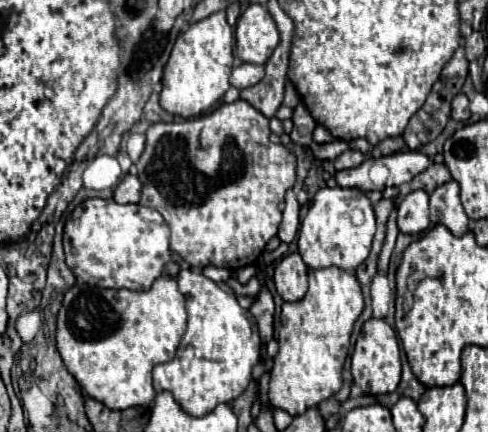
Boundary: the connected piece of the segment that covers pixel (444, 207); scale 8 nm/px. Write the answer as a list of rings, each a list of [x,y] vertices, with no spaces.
[[[455,180],[439,186],[431,198],[431,222],[449,228],[453,236],[463,236],[469,232],[469,218],[459,200],[459,184]]]

